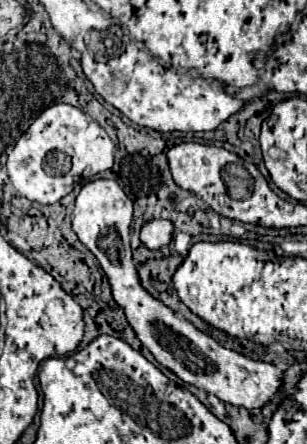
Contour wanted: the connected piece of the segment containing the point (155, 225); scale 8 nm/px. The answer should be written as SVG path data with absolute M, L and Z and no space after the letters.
M151 220L141 228L141 240L151 250L161 250L169 246L173 238L173 224L169 220Z

